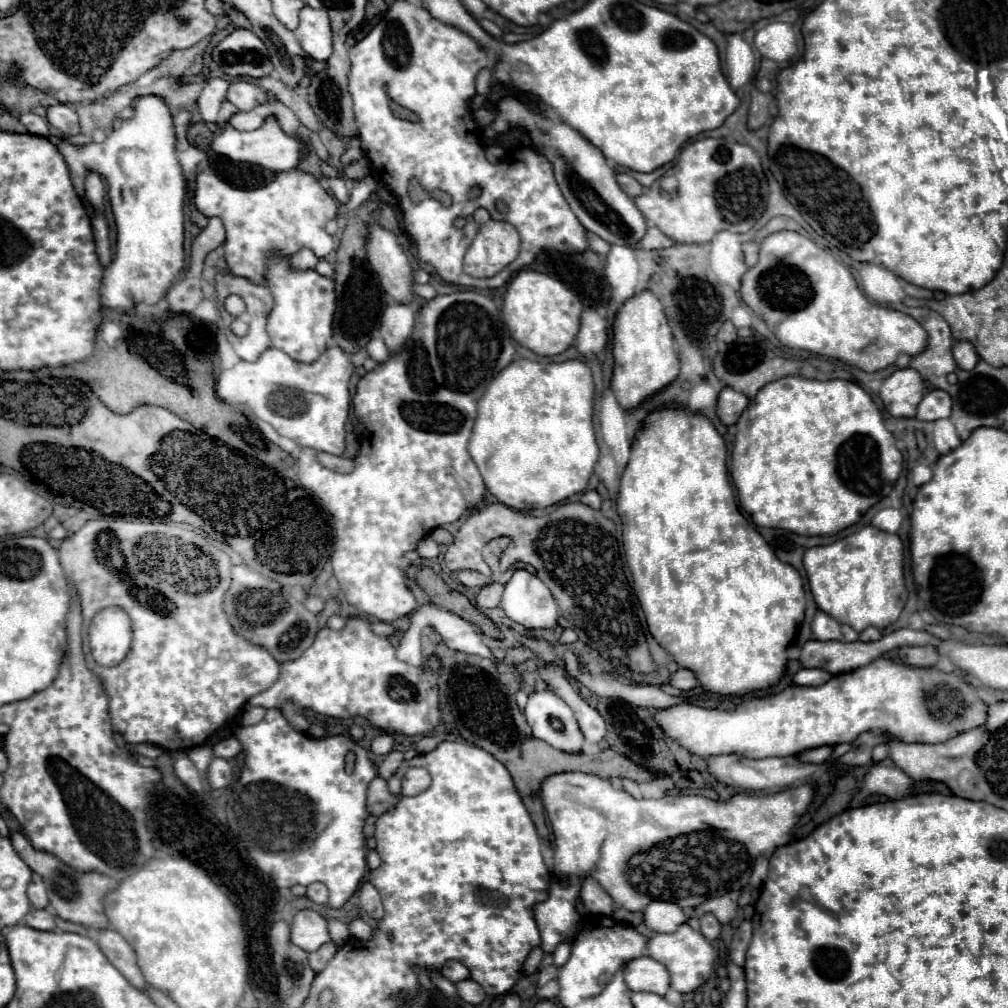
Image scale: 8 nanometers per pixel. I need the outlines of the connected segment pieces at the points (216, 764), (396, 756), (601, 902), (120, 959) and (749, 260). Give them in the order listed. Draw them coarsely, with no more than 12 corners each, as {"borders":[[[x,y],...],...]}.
{"borders":[[[214,757],[208,781],[214,789],[232,781],[232,767],[226,759]],[[390,751],[380,763],[378,775],[384,779],[396,773],[404,755]],[[592,877],[580,897],[588,913],[612,915],[612,897]],[[114,929],[98,931],[108,961],[140,991],[144,975],[134,949]],[[744,243],[746,265],[754,267],[758,259],[758,243]]]}

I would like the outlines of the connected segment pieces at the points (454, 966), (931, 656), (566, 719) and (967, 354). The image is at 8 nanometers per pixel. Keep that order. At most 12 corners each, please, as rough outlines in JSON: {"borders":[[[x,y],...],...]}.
{"borders":[[[446,961],[440,971],[452,983],[470,977],[460,961]],[[932,645],[900,647],[910,667],[936,667],[940,653]],[[552,689],[530,693],[524,715],[536,739],[582,751],[572,709]],[[956,341],[952,347],[960,369],[970,371],[978,363],[972,343]]]}

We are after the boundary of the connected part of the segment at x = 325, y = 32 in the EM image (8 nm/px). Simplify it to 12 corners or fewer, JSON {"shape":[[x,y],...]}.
{"shape":[[304,5],[294,31],[316,61],[332,55],[328,13]]}

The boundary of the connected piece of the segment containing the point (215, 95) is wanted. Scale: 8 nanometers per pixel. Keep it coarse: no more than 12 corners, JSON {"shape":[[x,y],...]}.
{"shape":[[210,79],[198,99],[204,121],[218,123],[228,83]]}

